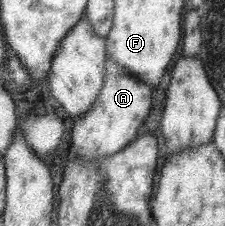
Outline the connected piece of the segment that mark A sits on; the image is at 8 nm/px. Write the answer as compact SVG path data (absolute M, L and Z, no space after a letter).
M108 54L105 62L104 84L89 111L73 118L72 144L78 148L77 157L98 162L124 148L144 128L144 120L152 106L152 91L148 83L136 78Z

